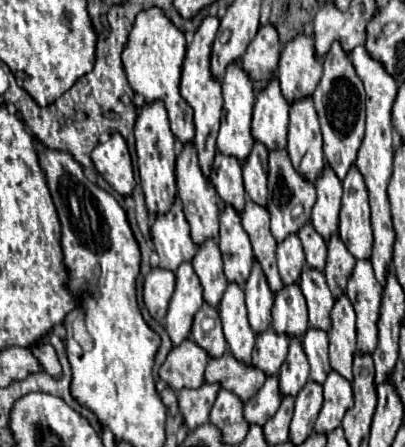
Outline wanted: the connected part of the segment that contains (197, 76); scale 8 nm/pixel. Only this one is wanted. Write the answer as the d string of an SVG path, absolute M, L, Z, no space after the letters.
M206 16L202 20L202 24L198 26L194 40L186 52L186 60L184 60L184 68L182 68L182 84L180 84L182 98L194 110L194 126L196 126L194 144L198 150L198 160L200 160L202 172L206 176L210 176L210 164L216 154L216 136L218 136L218 126L220 126L220 116L222 116L222 82L216 76L212 76L212 70L210 70L212 44L216 40L218 28L220 28L218 16Z

